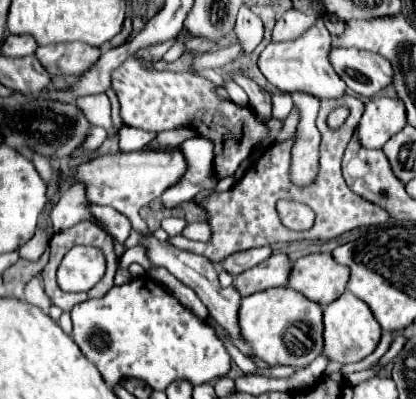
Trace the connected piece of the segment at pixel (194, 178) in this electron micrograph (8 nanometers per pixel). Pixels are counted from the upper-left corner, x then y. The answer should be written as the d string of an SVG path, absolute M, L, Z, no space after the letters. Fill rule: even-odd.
M191 137L185 139L177 149L183 153L187 169L185 175L165 189L159 199L165 208L173 208L181 205L185 201L191 201L199 191L203 189L213 189L215 181L209 181L209 165L213 161L213 145L201 137Z

